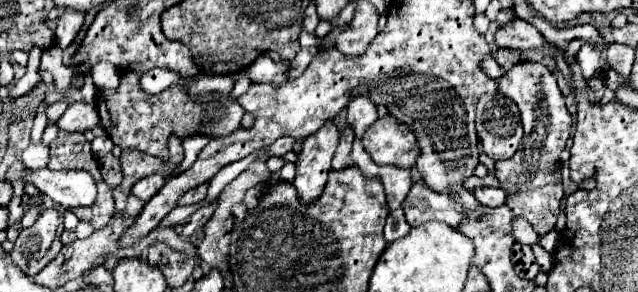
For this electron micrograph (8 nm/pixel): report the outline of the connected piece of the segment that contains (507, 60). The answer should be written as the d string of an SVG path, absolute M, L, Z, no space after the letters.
M500 48L500 50L494 54L494 58L496 58L496 62L498 62L498 64L500 64L504 70L510 70L510 66L512 66L512 64L520 62L518 52L508 50L508 48Z

